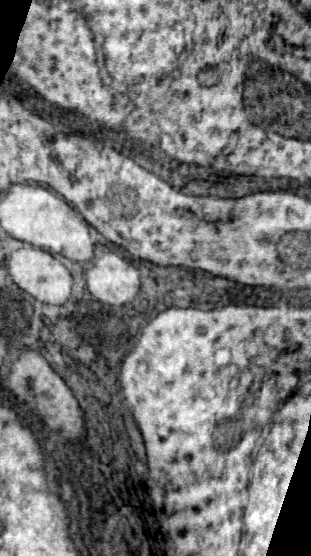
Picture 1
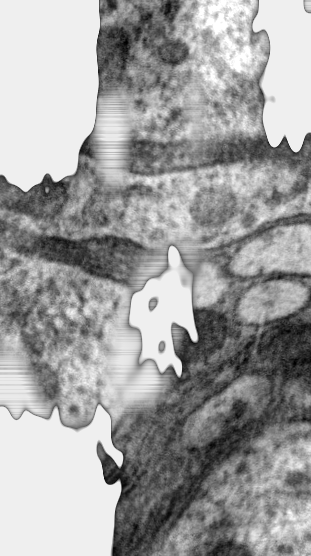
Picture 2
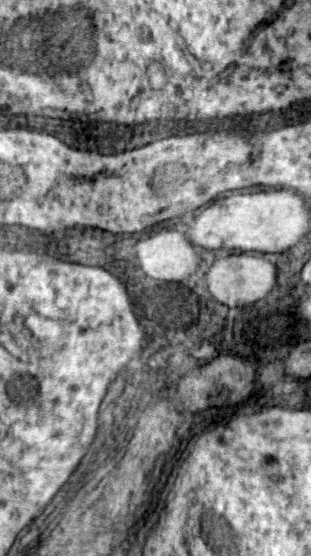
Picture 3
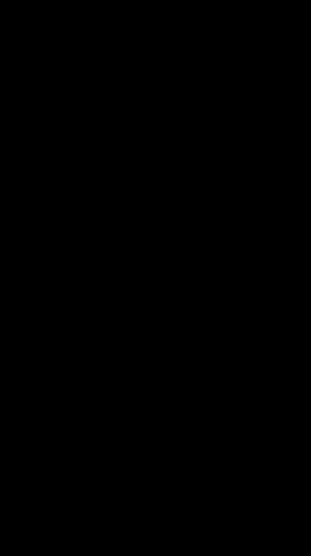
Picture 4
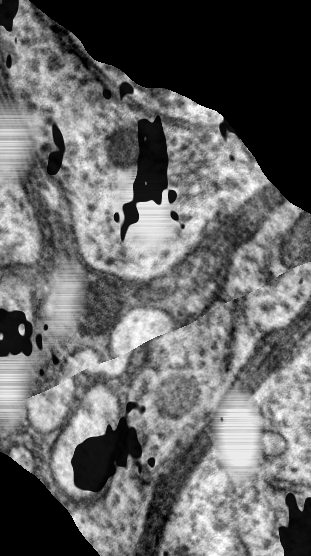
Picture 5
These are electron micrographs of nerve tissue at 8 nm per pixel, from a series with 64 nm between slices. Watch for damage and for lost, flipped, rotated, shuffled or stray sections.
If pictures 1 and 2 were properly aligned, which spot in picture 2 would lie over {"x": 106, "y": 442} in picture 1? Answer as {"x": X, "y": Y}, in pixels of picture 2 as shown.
{"x": 148, "y": 443}

